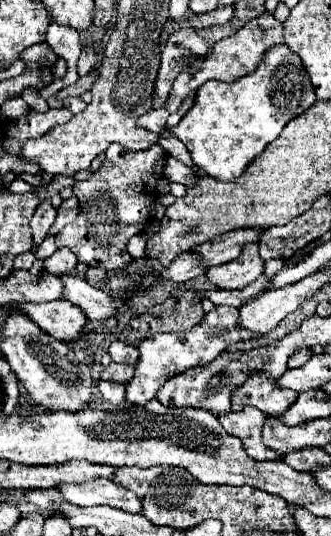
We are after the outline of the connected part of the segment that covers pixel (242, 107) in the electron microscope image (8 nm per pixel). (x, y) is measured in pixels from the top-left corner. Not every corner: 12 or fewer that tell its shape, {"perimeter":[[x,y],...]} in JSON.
{"perimeter":[[285,44],[205,82],[171,132],[229,182],[315,90]]}

